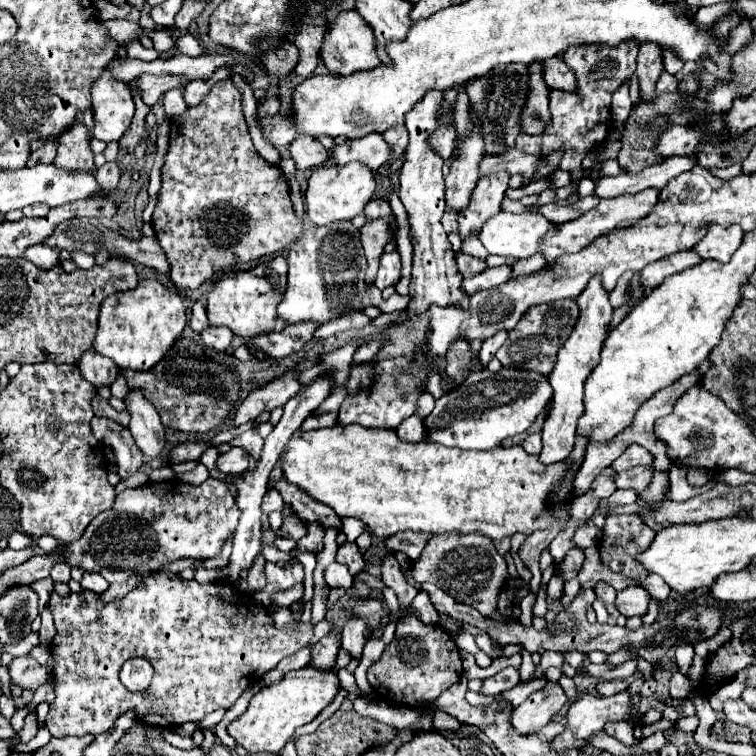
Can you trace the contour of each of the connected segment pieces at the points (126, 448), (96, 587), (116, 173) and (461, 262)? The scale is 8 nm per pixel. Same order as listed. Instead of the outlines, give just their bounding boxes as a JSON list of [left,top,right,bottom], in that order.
[[92,418,144,480],[80,572,108,592],[96,162,122,198],[456,254,488,278]]

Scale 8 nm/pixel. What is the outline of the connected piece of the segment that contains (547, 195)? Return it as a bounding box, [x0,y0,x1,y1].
[528,189,556,213]

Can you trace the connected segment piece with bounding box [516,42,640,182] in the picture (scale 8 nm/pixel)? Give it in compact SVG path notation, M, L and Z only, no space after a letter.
M622 42L620 46L614 46L612 50L602 48L602 46L570 46L564 52L564 62L576 74L578 92L570 94L562 90L552 90L550 92L552 120L548 124L548 130L540 136L520 134L516 140L516 148L526 154L536 154L540 158L548 156L550 152L558 148L564 148L566 152L564 152L560 168L572 174L572 182L578 182L584 176L580 162L586 156L586 150L604 142L608 136L608 130L612 126L610 98L612 98L612 92L634 74L638 46L640 42Z

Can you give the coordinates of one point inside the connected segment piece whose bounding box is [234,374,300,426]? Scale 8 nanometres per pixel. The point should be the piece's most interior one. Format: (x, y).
(270, 397)

